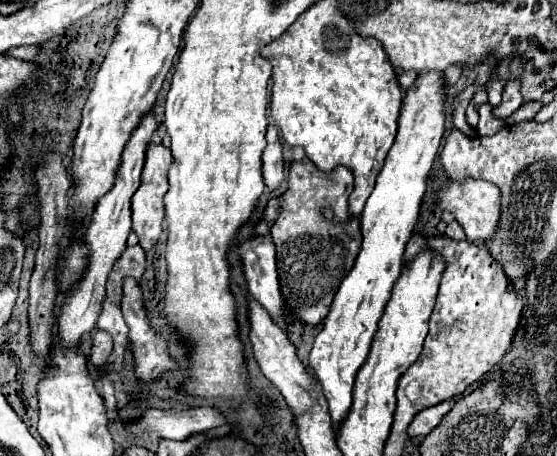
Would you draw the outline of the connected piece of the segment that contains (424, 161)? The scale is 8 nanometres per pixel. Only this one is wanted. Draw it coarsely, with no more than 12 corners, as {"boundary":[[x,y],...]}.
{"boundary":[[441,72],[407,90],[361,252],[311,348],[335,432],[401,274],[445,132]]}

